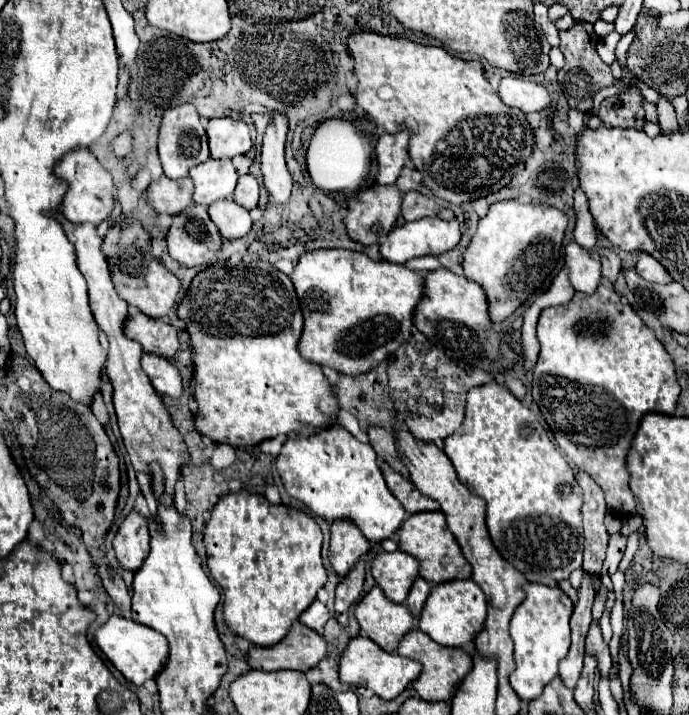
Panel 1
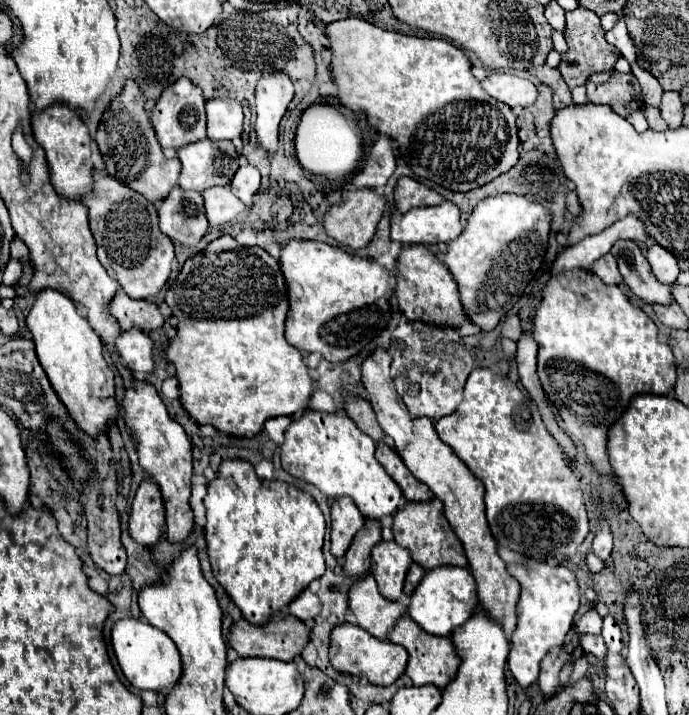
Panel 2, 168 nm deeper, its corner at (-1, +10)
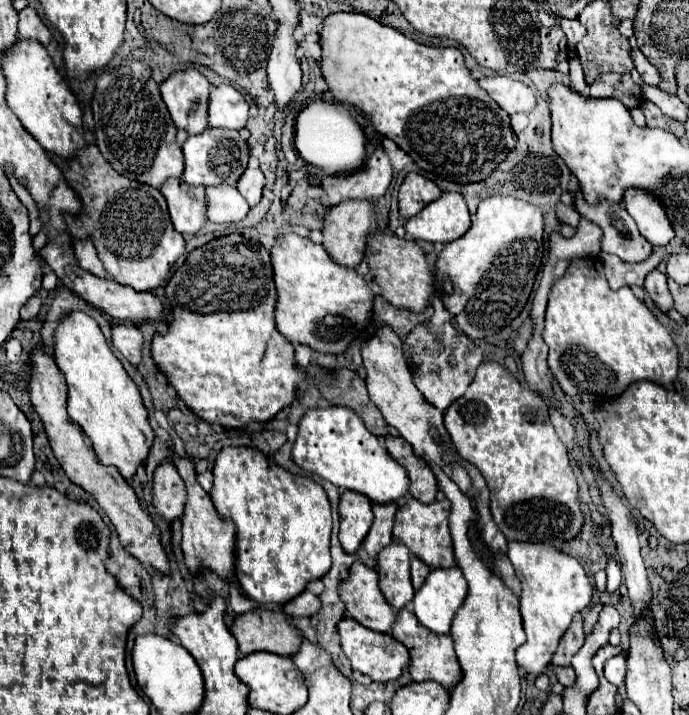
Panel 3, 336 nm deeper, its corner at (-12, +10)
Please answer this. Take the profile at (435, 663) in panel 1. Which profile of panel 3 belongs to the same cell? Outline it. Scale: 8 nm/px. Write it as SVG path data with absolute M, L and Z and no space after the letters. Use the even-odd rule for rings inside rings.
M402 608L396 614L396 620L392 624L392 632L390 632L400 644L404 644L410 652L410 664L408 664L408 672L412 676L414 682L424 682L424 680L432 680L438 682L444 688L452 688L462 680L462 668L458 664L456 652L454 652L454 640L450 634L434 634L428 628L424 628L414 612L408 612L406 608Z

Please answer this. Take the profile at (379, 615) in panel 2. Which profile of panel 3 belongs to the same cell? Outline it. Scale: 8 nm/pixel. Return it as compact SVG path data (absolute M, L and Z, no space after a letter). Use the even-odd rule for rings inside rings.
M356 560L350 566L350 576L338 582L338 594L346 606L346 612L362 626L384 634L390 632L396 614L378 588L376 570Z

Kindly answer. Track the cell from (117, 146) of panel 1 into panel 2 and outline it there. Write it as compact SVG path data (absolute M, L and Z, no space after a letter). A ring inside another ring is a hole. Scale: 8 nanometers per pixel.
M127 82L123 94L117 96L107 108L107 112L103 114L95 140L103 152L103 162L115 180L143 194L149 202L161 202L169 196L173 188L177 188L181 162L177 158L167 160L163 156L143 106L145 106L145 100L139 86L133 82Z

